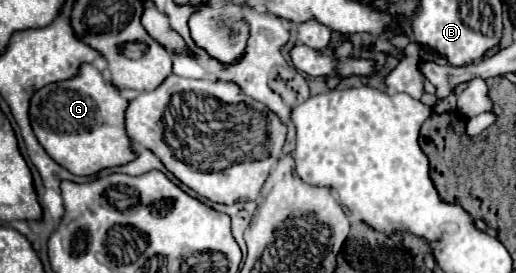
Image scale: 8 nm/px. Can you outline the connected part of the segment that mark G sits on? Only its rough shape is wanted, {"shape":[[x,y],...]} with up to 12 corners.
{"shape":[[92,64],[32,96],[38,142],[76,176],[138,152]]}

